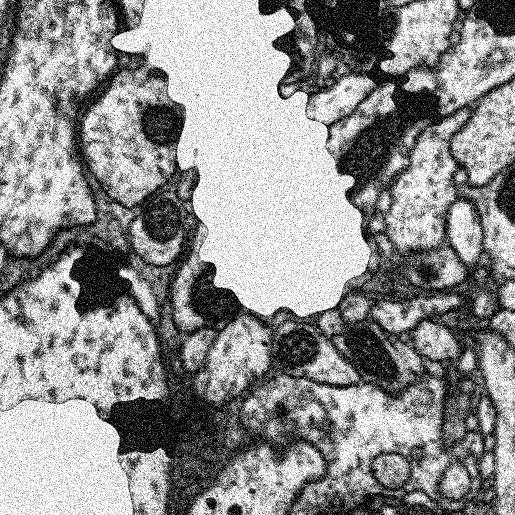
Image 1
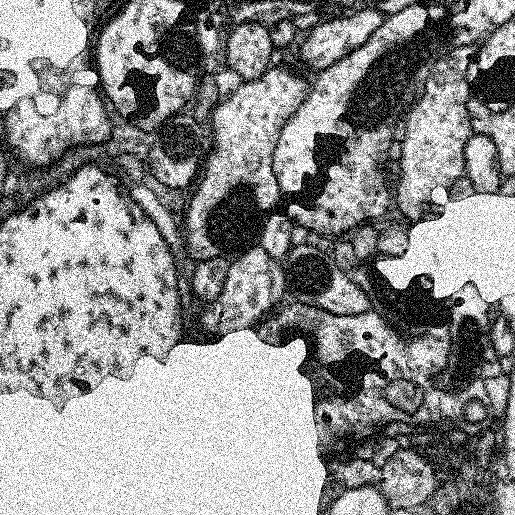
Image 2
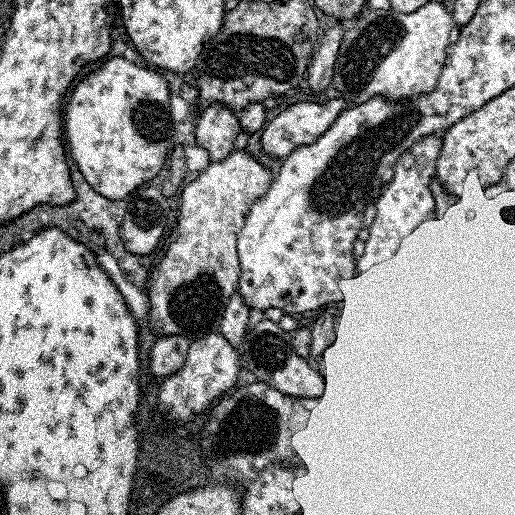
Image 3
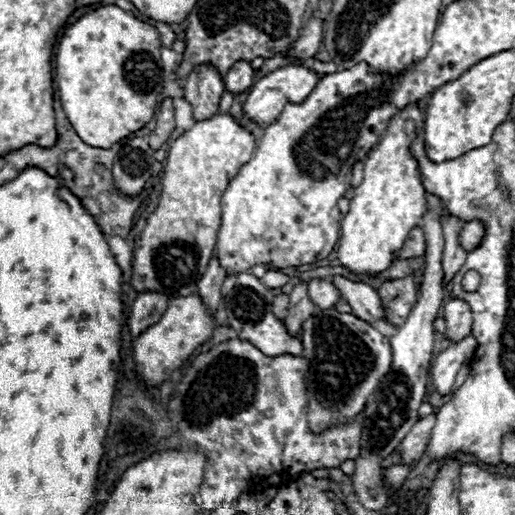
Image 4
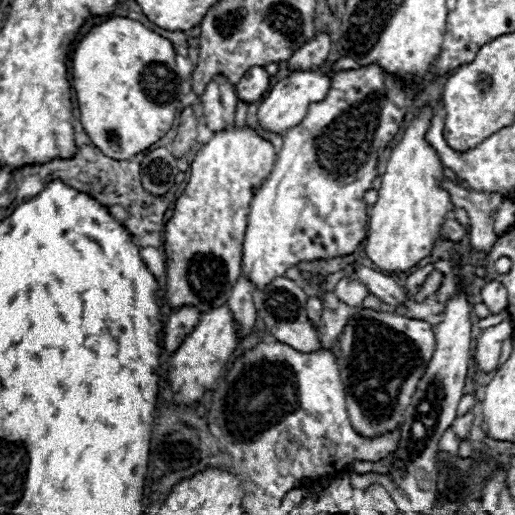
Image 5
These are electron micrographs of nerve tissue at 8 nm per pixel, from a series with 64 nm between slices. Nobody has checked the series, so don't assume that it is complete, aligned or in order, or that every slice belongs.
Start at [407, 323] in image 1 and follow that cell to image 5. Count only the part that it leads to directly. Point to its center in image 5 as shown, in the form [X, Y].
[349, 291]

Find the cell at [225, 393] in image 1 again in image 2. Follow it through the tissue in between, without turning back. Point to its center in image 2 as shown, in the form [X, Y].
[254, 285]

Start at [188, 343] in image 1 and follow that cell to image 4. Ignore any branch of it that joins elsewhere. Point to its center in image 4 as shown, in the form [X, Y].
[148, 309]

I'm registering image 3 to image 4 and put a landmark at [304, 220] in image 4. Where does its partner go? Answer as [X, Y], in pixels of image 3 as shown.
[318, 263]

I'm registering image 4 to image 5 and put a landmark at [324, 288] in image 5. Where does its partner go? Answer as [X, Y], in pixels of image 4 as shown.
[288, 291]

